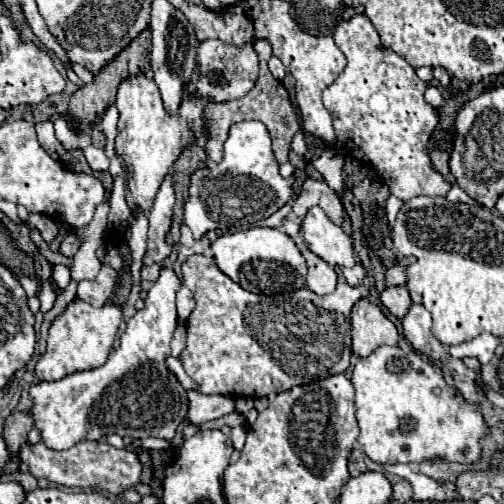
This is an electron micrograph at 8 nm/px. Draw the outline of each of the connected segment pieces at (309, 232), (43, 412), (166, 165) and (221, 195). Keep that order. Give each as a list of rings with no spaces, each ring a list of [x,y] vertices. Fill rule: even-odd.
[[[311,207],[307,215],[301,221],[301,237],[307,243],[307,247],[325,259],[329,265],[339,267],[353,267],[355,265],[355,253],[351,245],[351,237],[329,221],[325,211],[321,207]]]
[[[161,267],[161,275],[145,299],[145,307],[129,319],[119,349],[109,353],[105,365],[71,373],[53,383],[39,381],[31,385],[31,417],[41,431],[41,441],[49,449],[63,451],[79,441],[95,441],[111,433],[121,435],[127,443],[137,437],[159,437],[167,441],[175,437],[177,427],[187,415],[187,395],[175,375],[165,367],[165,357],[171,355],[169,343],[177,327],[175,293],[179,287],[177,273]]]
[[[137,75],[125,79],[119,85],[117,101],[115,101],[119,111],[119,125],[117,125],[119,133],[115,145],[117,145],[117,153],[121,155],[121,159],[129,169],[129,181],[125,193],[129,207],[139,207],[141,213],[147,215],[157,195],[157,187],[165,177],[165,171],[173,167],[177,155],[181,155],[181,151],[189,143],[205,137],[205,131],[201,131],[201,123],[205,123],[205,119],[201,119],[201,103],[203,103],[201,99],[191,99],[185,95],[185,103],[181,103],[181,111],[169,117],[169,113],[163,109],[161,95],[153,79],[147,79],[145,75]]]
[[[261,121],[233,123],[225,141],[223,161],[191,175],[189,197],[185,201],[185,225],[195,239],[201,239],[207,231],[237,233],[249,229],[255,221],[273,215],[291,199],[291,185],[293,177],[283,179],[279,175],[279,163],[275,161],[267,127]]]

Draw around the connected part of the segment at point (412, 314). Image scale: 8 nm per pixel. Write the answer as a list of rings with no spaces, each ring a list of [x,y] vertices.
[[[411,305],[409,315],[403,319],[403,335],[417,351],[427,345],[431,339],[431,313],[423,305]]]

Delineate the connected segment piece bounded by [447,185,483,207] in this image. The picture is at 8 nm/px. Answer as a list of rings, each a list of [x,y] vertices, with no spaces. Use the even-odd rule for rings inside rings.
[[[453,185],[451,187],[451,191],[449,191],[449,195],[447,195],[447,199],[449,201],[457,201],[457,203],[467,203],[467,205],[475,205],[475,207],[483,207],[481,203],[477,203],[475,199],[471,199],[461,187],[457,187],[457,185]]]

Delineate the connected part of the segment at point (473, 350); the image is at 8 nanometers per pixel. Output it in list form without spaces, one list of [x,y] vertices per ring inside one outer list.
[[[479,335],[471,343],[461,343],[455,347],[449,347],[449,355],[457,357],[457,359],[477,357],[481,361],[481,365],[485,365],[491,361],[491,355],[497,349],[497,343],[499,343],[499,339],[493,335]]]

